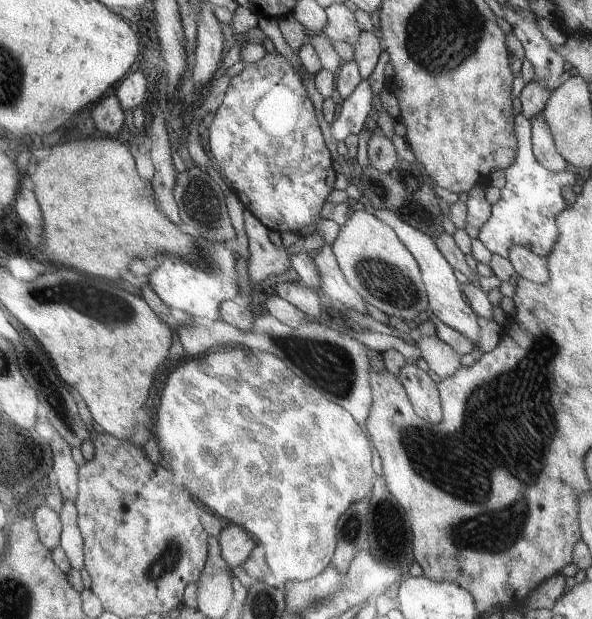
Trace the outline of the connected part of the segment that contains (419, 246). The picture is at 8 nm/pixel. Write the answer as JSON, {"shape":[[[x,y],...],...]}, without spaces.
{"shape":[[[379,209],[375,211],[375,215],[378,219],[381,219],[384,223],[387,223],[400,237],[405,247],[413,253],[417,262],[420,264],[421,270],[424,273],[424,283],[428,288],[428,297],[430,301],[430,312],[433,316],[441,319],[449,327],[461,331],[464,335],[467,335],[471,341],[475,344],[475,350],[477,345],[481,341],[481,323],[480,316],[475,312],[475,309],[469,304],[468,299],[465,299],[466,295],[463,295],[463,289],[461,289],[461,283],[455,275],[455,269],[453,265],[445,259],[445,255],[439,251],[435,238],[429,237],[425,233],[415,229],[398,217],[391,209]]]}

